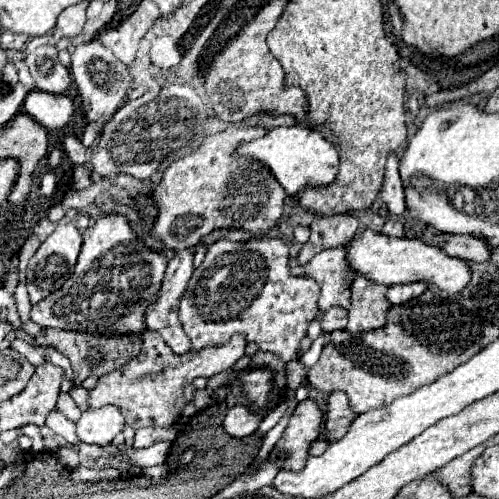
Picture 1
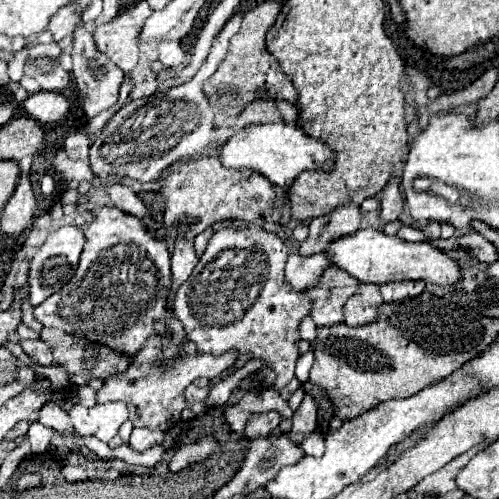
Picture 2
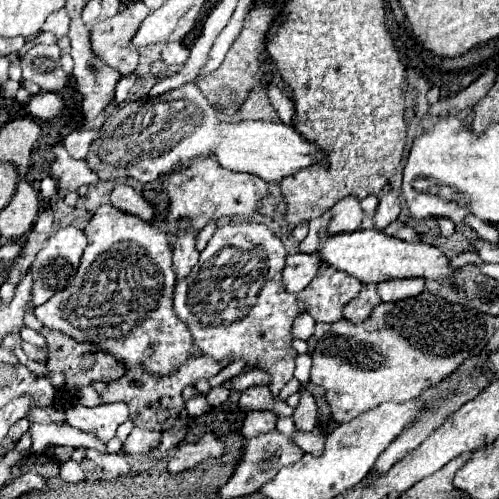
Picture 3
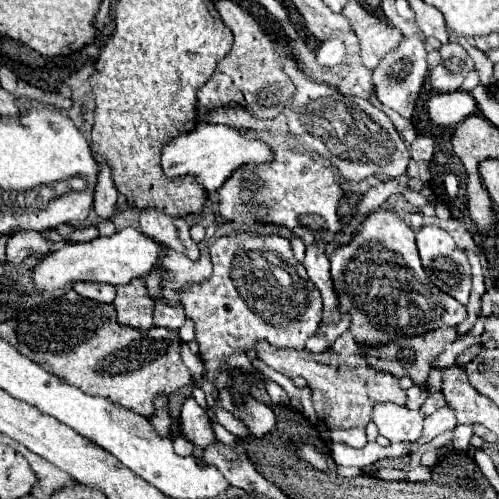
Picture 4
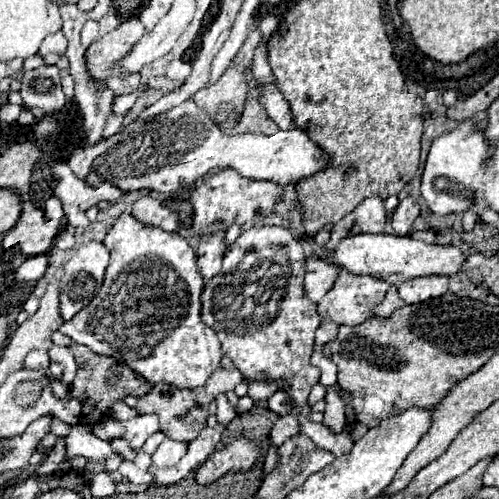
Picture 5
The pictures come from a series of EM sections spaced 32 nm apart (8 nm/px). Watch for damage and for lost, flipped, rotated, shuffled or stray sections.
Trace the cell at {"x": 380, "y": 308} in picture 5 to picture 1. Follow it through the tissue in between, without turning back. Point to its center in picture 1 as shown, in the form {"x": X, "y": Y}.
{"x": 369, "y": 310}

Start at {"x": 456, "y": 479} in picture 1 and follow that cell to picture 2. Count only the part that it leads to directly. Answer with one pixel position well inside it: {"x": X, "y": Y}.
{"x": 444, "y": 483}

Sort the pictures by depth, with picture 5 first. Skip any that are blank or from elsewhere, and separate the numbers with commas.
5, 3, 2, 4, 1

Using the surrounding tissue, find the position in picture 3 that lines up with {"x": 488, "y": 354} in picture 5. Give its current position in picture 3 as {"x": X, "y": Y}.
{"x": 461, "y": 355}

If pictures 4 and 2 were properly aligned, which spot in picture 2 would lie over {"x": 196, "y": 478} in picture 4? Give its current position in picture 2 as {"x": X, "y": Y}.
{"x": 302, "y": 478}

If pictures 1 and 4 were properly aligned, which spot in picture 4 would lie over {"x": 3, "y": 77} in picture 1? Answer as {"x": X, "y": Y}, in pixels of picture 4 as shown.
{"x": 495, "y": 77}

